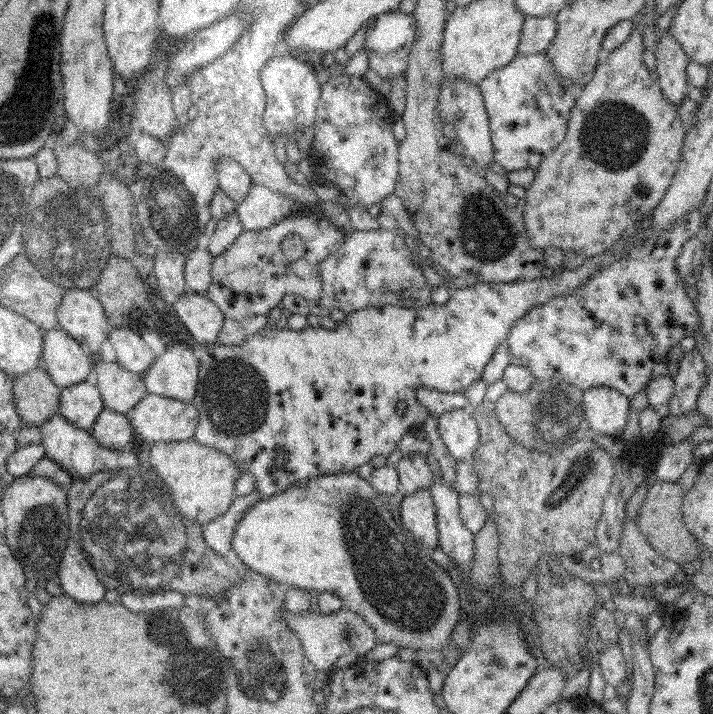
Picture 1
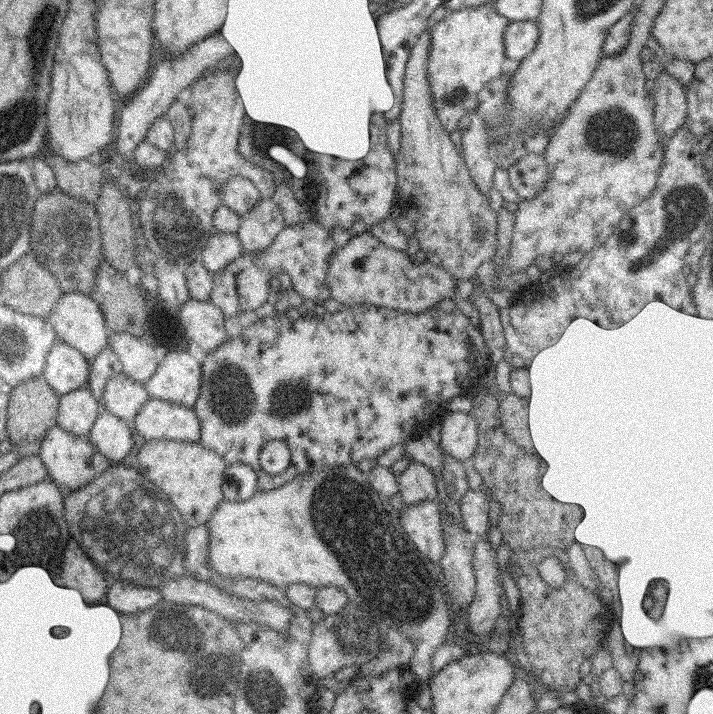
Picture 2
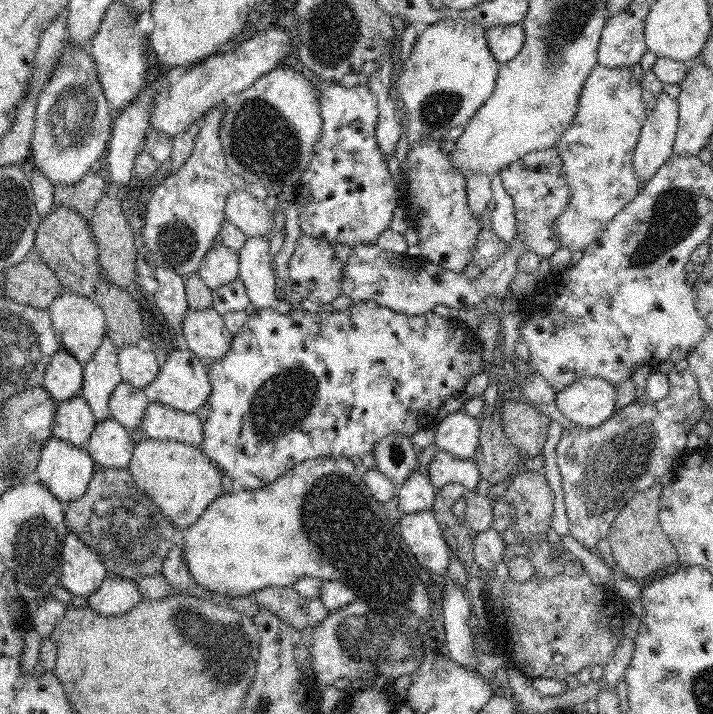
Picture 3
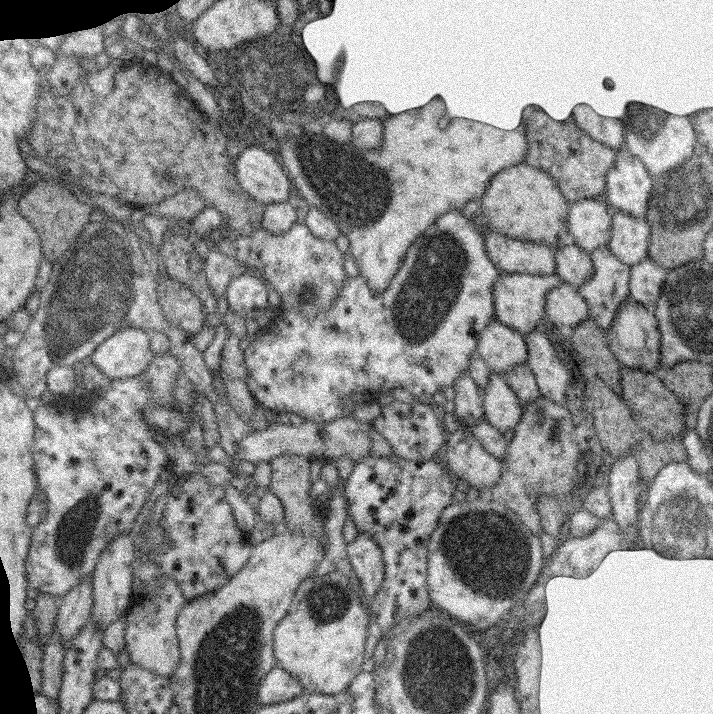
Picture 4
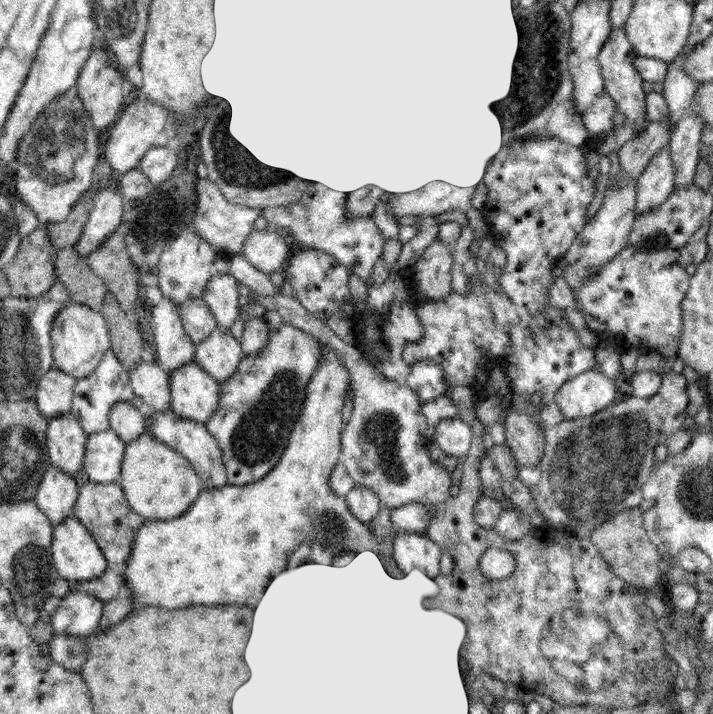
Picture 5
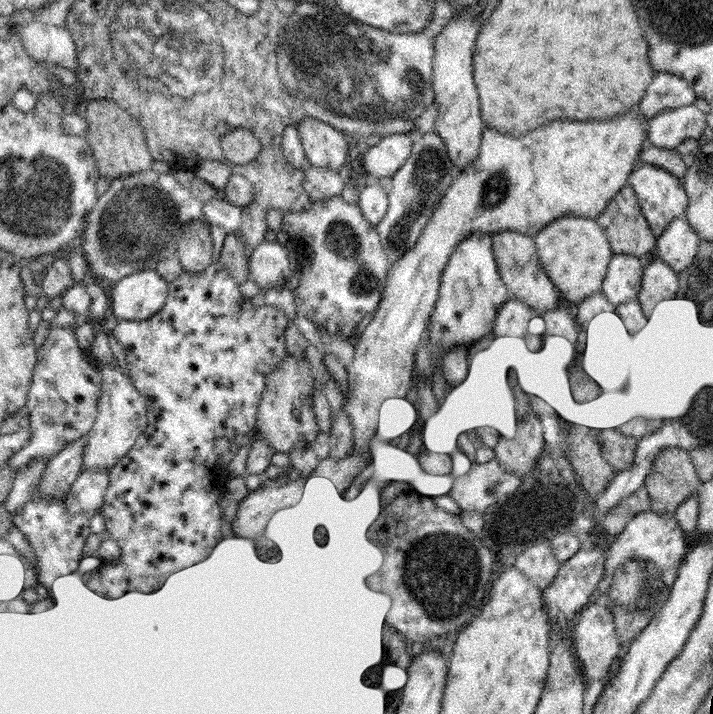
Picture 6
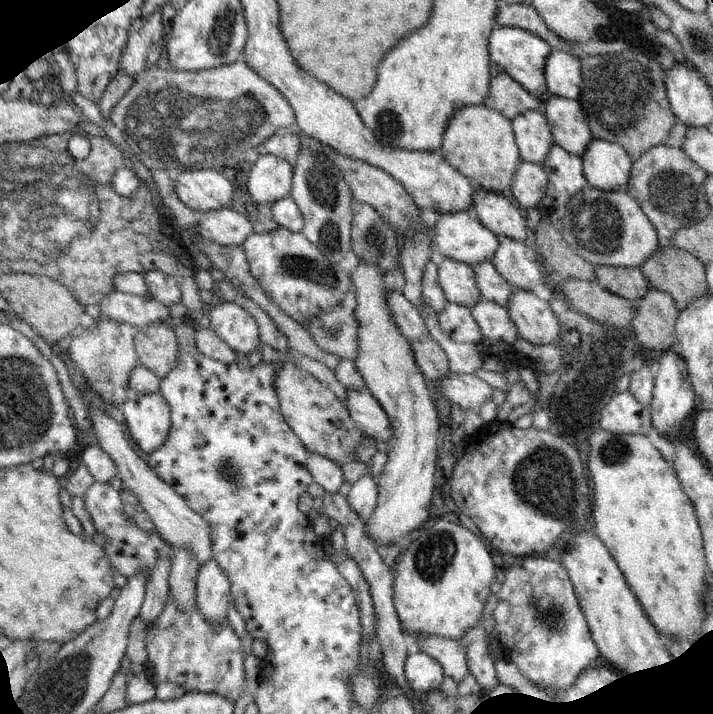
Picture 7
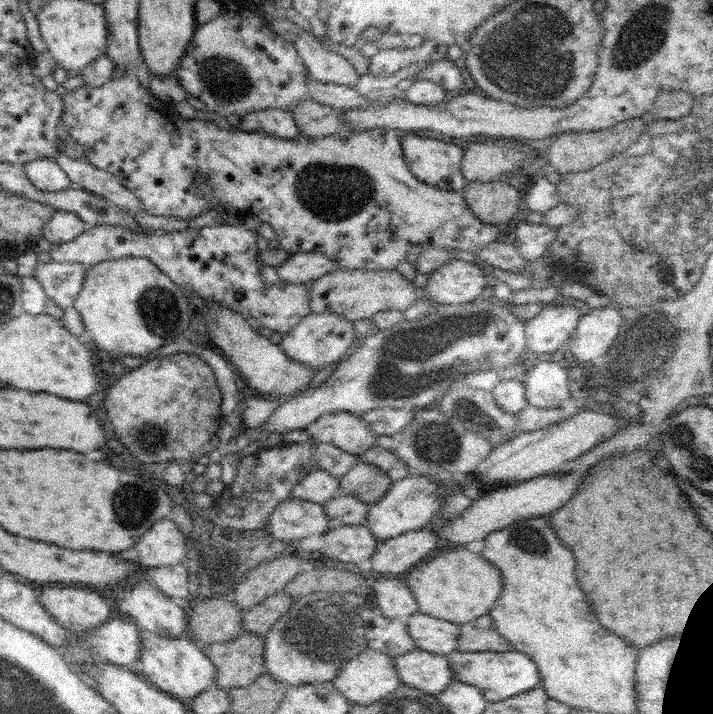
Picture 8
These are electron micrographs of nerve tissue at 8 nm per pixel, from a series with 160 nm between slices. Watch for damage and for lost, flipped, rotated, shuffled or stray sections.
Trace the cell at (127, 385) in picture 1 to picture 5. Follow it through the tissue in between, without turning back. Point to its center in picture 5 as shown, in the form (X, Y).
(125, 420)

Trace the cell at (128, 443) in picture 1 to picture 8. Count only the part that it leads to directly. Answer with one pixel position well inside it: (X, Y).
(433, 634)

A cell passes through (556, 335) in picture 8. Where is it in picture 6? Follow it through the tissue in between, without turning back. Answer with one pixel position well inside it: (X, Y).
(319, 183)

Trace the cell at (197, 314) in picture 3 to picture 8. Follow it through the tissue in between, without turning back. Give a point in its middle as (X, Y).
(367, 482)

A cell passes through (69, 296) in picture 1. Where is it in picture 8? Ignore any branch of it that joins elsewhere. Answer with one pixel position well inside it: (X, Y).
(310, 644)

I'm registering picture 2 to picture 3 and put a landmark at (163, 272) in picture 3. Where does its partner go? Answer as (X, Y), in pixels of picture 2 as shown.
(163, 272)

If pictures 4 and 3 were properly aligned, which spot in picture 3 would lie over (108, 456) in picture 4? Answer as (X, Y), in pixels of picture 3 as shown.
(618, 299)

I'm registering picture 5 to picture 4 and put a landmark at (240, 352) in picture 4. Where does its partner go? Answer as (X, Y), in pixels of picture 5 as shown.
(471, 381)

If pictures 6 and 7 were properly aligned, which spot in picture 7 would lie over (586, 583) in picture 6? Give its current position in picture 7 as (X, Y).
(674, 416)

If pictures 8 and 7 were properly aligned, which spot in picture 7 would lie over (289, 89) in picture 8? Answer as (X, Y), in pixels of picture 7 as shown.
(182, 572)

